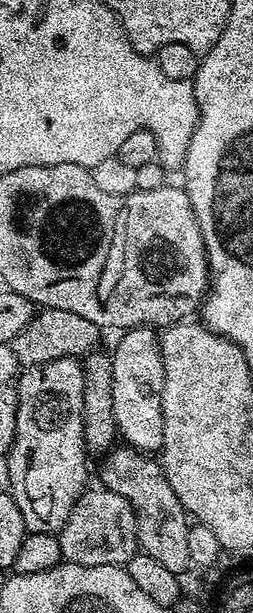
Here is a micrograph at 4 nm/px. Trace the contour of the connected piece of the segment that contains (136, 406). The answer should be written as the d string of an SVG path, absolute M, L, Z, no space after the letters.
M153 327L126 329L118 337L121 338L118 339L117 346L111 349L113 359L111 375L115 378L111 386L111 396L115 407L115 423L120 440L131 449L160 450L163 443L163 355L161 354L161 338L158 330Z

